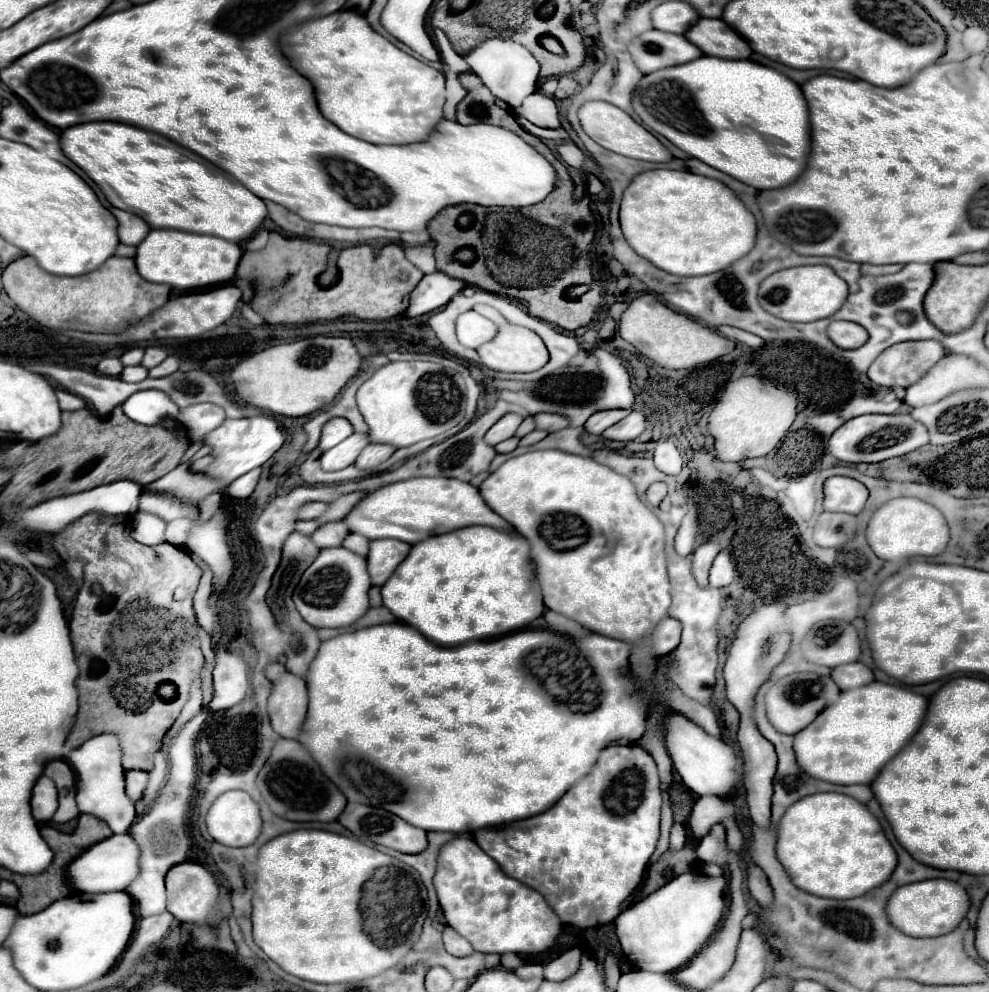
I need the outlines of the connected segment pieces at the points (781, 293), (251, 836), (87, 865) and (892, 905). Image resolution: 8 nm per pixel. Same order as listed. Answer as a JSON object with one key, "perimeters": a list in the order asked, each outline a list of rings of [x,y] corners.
{"perimeters":[[[[806,265],[776,271],[768,275],[758,289],[760,307],[764,307],[764,311],[784,321],[796,321],[796,323],[816,321],[834,315],[842,307],[846,297],[848,297],[846,281],[840,279],[828,265]]],[[[226,791],[208,809],[206,827],[216,843],[246,847],[260,835],[260,809],[246,791]]],[[[128,833],[112,835],[110,839],[104,839],[98,845],[92,845],[86,851],[82,851],[66,867],[66,877],[70,885],[82,893],[124,891],[132,883],[132,879],[138,875],[138,855],[140,855],[140,849]]],[[[928,879],[898,887],[886,903],[886,915],[888,921],[906,935],[940,937],[956,929],[956,925],[964,919],[968,905],[968,893],[964,891],[964,887],[960,887],[960,883],[948,879]]]]}

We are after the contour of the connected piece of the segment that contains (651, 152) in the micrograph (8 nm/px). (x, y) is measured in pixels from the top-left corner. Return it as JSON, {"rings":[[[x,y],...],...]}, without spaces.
{"rings":[[[588,101],[578,109],[578,119],[580,119],[584,133],[612,153],[640,159],[640,161],[652,161],[652,163],[668,163],[672,159],[672,153],[648,129],[644,129],[640,123],[636,123],[622,109],[616,109],[612,103]]]}

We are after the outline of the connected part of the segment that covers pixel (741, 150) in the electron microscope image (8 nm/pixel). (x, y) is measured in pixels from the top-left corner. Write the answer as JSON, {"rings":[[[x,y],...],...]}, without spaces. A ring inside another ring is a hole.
{"rings":[[[702,55],[692,63],[644,75],[632,93],[632,107],[648,129],[664,135],[690,157],[696,157],[754,189],[778,189],[790,185],[806,167],[810,153],[806,99],[794,81],[772,67],[754,61],[730,61]]]}

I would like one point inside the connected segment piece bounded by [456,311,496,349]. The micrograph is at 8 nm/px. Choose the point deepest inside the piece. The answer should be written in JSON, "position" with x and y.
{"position":[465,324]}

